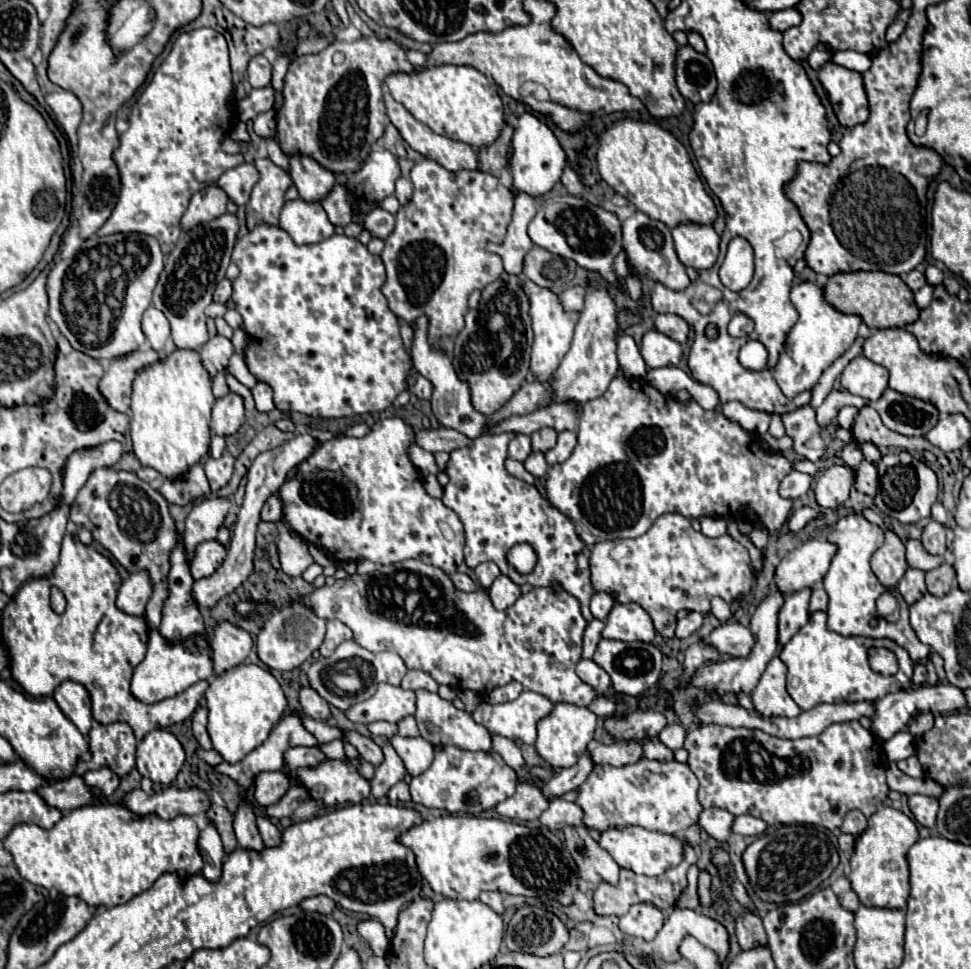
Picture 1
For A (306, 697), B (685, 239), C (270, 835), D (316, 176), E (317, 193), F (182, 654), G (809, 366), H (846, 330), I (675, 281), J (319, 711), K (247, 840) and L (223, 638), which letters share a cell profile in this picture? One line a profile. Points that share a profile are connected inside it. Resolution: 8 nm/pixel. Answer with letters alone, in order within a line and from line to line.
A J
B
C
D E
F
G H
I
K
L

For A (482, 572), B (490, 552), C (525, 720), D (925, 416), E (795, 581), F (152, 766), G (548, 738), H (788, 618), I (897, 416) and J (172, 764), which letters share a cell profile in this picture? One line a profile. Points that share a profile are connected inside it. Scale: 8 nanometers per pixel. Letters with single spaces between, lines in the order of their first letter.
A
B
C
D I
E
F J
G
H

